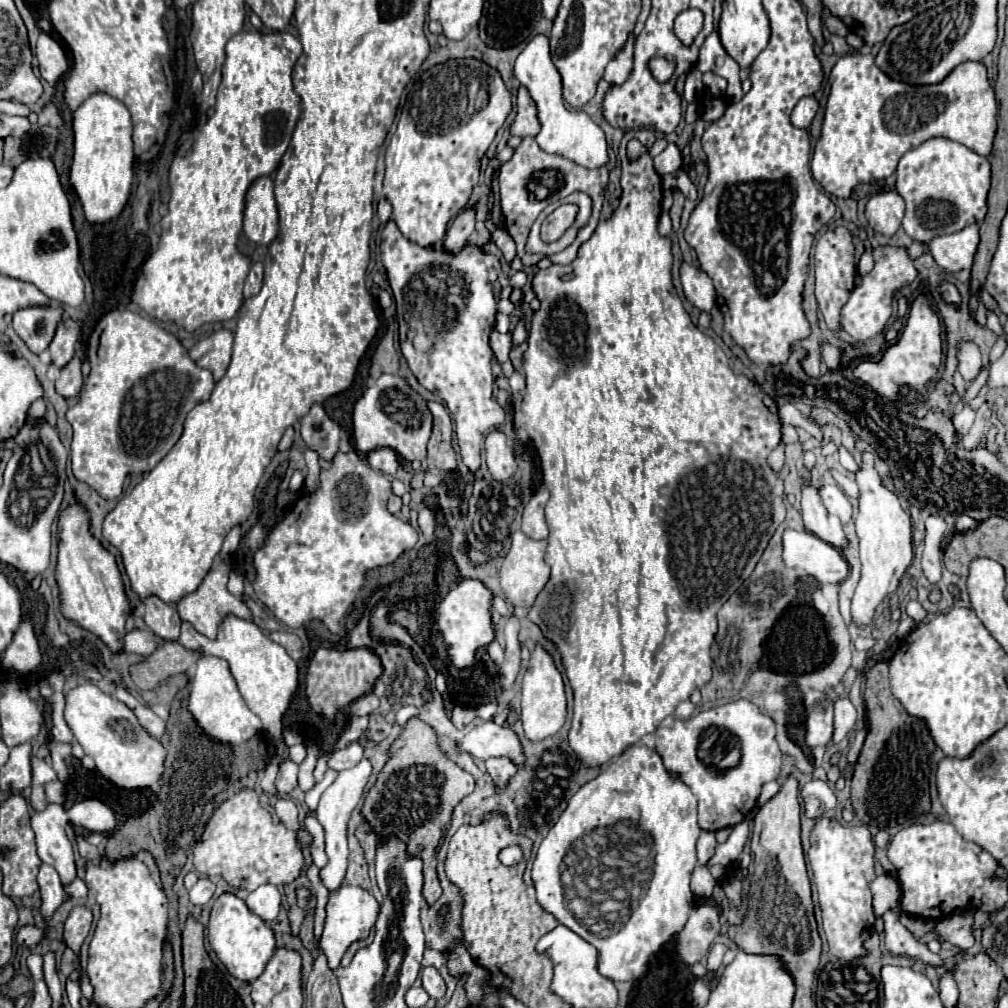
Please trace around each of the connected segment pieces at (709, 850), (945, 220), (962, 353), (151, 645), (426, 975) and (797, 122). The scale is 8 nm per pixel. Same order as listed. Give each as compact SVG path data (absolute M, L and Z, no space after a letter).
M703 830L699 840L697 840L697 858L699 858L699 864L705 864L715 854L715 846L717 846L715 834Z
M933 138L905 152L897 166L895 188L905 200L905 232L919 242L929 242L933 236L951 234L969 224L983 222L987 214L987 192L991 166L985 156L975 154L963 144L947 138Z
M961 342L959 344L959 372L965 382L973 382L981 370L981 356L973 342Z
M132 630L126 633L123 642L127 653L149 655L156 650L157 646L166 641L155 636L151 631Z
M423 969L422 986L429 992L431 998L442 998L445 995L445 982L438 970L436 969Z
M803 98L795 108L793 108L793 114L791 114L791 122L793 126L797 128L809 128L811 122L813 122L813 116L817 112L819 104L815 98Z

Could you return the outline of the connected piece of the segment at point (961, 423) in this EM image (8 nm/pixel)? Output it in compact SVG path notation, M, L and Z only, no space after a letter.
M965 404L963 410L953 416L953 424L955 424L955 428L957 428L957 432L959 432L961 436L967 434L967 430L969 430L971 424L973 424L973 420L975 420L975 410L973 410L969 404Z

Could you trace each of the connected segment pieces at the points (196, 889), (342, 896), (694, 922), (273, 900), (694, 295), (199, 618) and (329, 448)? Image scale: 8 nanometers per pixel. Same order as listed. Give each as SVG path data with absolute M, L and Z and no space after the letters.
M199 878L199 882L189 890L189 898L193 904L203 906L211 900L213 892L215 892L215 884L209 878Z
M341 886L335 894L329 894L327 918L325 918L325 928L323 928L323 936L321 936L319 944L327 956L328 966L331 970L339 968L345 950L353 942L365 940L369 936L371 928L377 922L377 916L379 916L379 902L375 900L373 894L369 894L367 890L363 890L359 886Z
M711 904L693 908L685 928L677 938L677 956L685 964L695 964L705 958L709 946L719 934L719 914Z
M263 884L257 890L249 892L245 904L253 914L261 916L265 922L271 922L279 912L281 894L273 884Z
M687 262L681 264L679 278L681 278L685 298L699 310L709 312L715 304L715 288L713 288L711 278L701 268L695 268Z
M215 562L215 566L209 570L209 574L205 576L203 584L193 592L193 594L187 594L179 604L177 604L177 610L179 610L179 616L187 622L191 622L195 626L195 630L199 630L203 636L207 636L209 640L215 640L217 638L217 632L219 632L219 624L229 616L237 616L237 618L243 618L243 620L253 620L253 614L251 610L247 608L247 604L239 598L239 596L233 596L227 592L225 584L227 584L227 572L229 572L229 564L223 564L223 562Z
M321 404L311 406L311 410L301 418L301 436L305 444L325 460L331 460L339 448L341 428L333 422Z

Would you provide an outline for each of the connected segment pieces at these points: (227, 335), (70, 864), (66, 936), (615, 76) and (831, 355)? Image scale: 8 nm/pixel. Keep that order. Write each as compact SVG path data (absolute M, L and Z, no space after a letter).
M219 328L213 334L201 338L191 350L189 356L195 364L207 368L213 372L215 382L223 378L227 372L227 366L231 362L231 348L233 348L233 332L227 328Z
M47 804L45 810L31 814L31 828L35 832L39 858L59 872L63 884L75 878L73 846L65 834L69 818L61 804Z
M81 904L81 906L73 906L73 910L69 912L67 920L65 920L65 930L63 930L63 942L75 950L75 954L79 954L79 948L83 944L83 940L87 938L89 930L91 930L91 908Z
M633 34L627 40L627 46L607 64L603 80L609 86L621 86L631 76L631 70L633 70Z
M830 344L824 345L822 357L829 370L835 371L839 367L840 353L841 350L839 348Z

